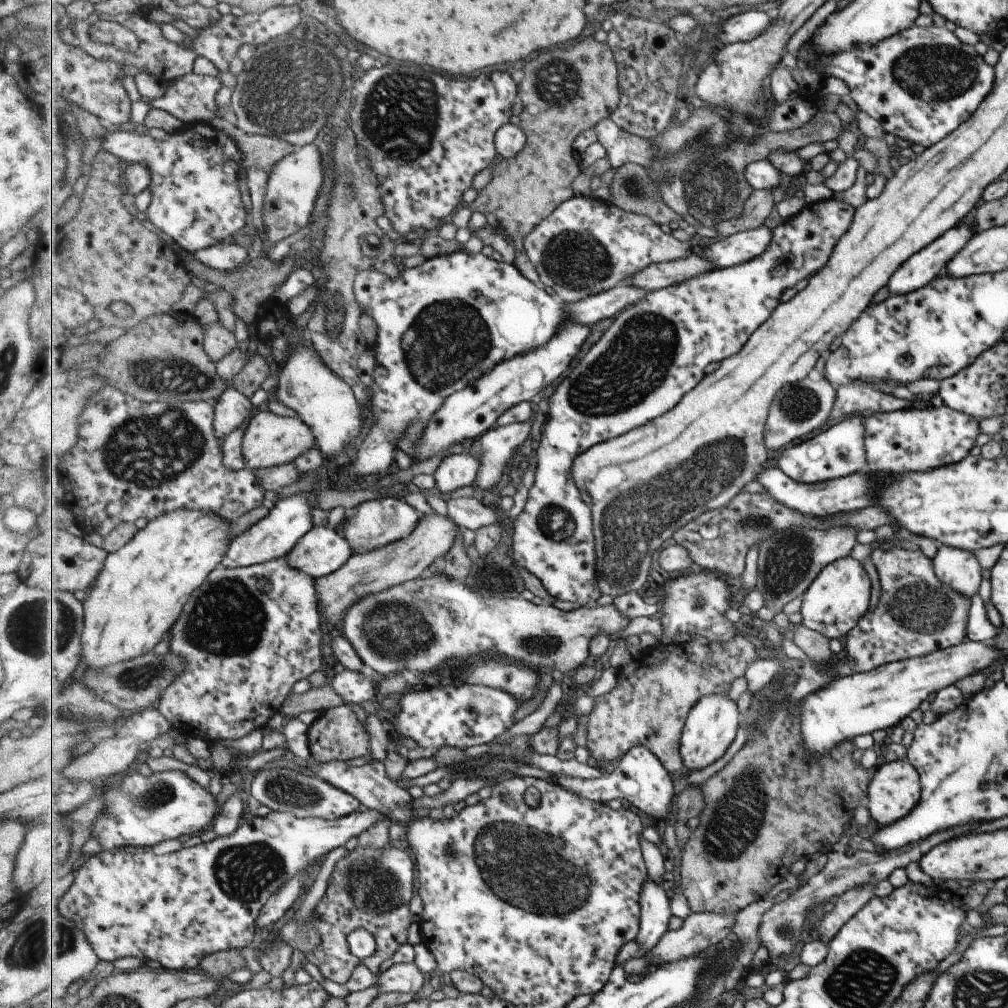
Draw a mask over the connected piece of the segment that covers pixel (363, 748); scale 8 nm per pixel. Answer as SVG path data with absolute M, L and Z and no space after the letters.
M349 704L326 710L310 725L309 746L312 758L323 763L326 761L346 761L351 758L371 758L371 736L362 724L361 712Z

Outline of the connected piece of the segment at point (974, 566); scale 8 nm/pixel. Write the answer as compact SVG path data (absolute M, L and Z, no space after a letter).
M941 544L937 546L935 555L931 559L931 566L935 578L939 578L939 582L947 584L951 590L959 592L961 598L970 600L977 592L983 570L975 560L973 551L949 548Z

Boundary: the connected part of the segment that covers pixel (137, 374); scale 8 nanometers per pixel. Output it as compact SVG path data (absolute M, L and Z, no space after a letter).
M171 312L149 316L149 318L139 323L137 328L116 334L114 341L111 343L111 348L109 348L112 356L111 362L107 364L109 368L105 370L105 362L103 362L101 368L94 374L106 380L112 388L121 389L121 392L125 392L125 394L132 394L137 396L139 400L149 400L149 402L157 400L177 404L177 402L185 400L185 402L207 401L214 404L231 386L251 399L260 390L265 378L271 374L269 362L265 360L265 357L255 354L249 358L247 364L243 366L243 370L237 374L237 378L233 382L227 382L217 374L215 362L207 356L207 352L203 351L203 333L206 327L207 325L199 324L189 313Z

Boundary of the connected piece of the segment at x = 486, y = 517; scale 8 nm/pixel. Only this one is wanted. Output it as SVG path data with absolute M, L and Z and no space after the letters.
M446 498L448 515L457 526L473 530L475 533L484 526L498 522L497 509L485 506L483 502L470 498Z

